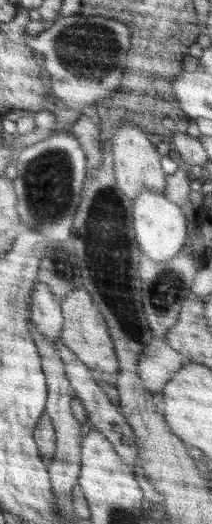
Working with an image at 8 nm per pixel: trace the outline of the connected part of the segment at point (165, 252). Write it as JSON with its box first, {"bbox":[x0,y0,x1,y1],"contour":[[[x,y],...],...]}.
{"bbox":[132,189,188,264],"contour":[[[141,189],[132,201],[132,219],[135,238],[138,242],[141,255],[146,259],[163,264],[172,260],[172,257],[184,247],[188,222],[184,217],[179,203],[170,201],[164,194]]]}

